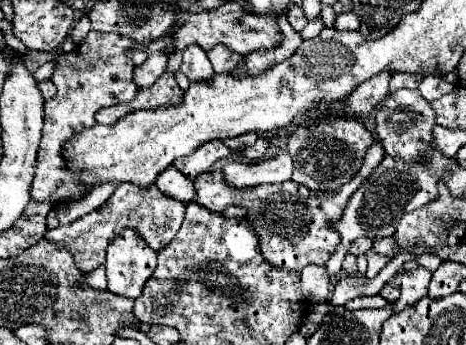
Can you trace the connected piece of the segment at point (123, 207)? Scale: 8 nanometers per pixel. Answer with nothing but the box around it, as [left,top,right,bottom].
[45,182,187,272]

